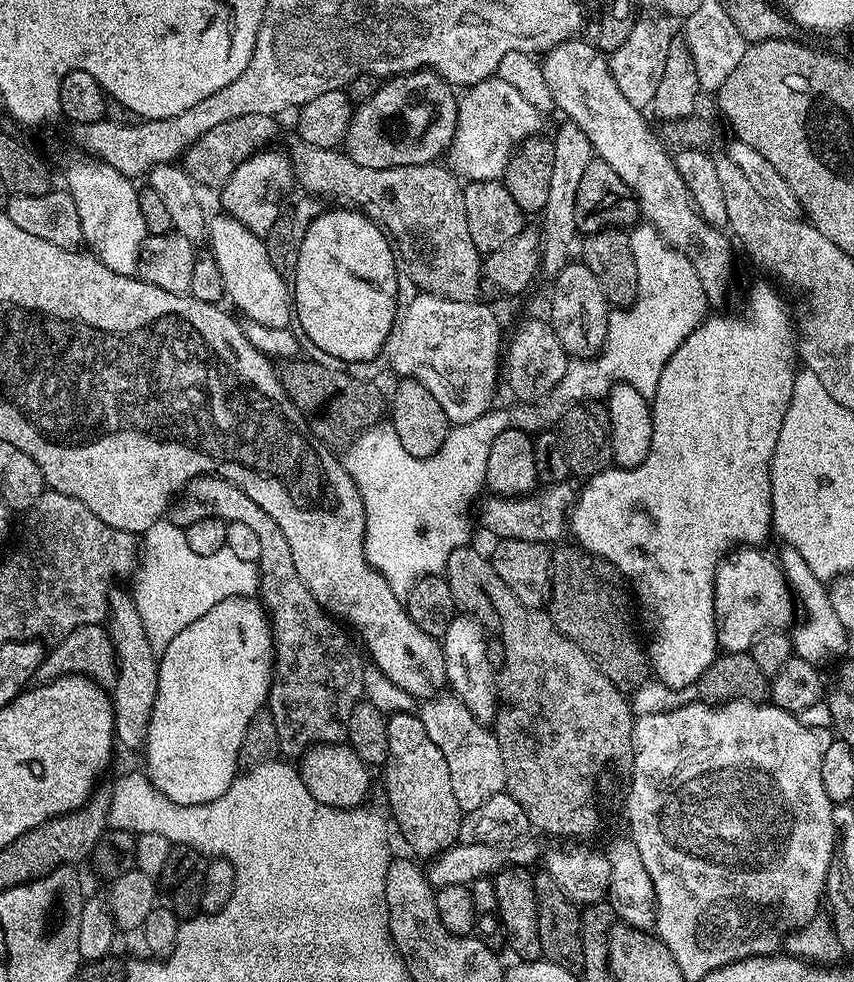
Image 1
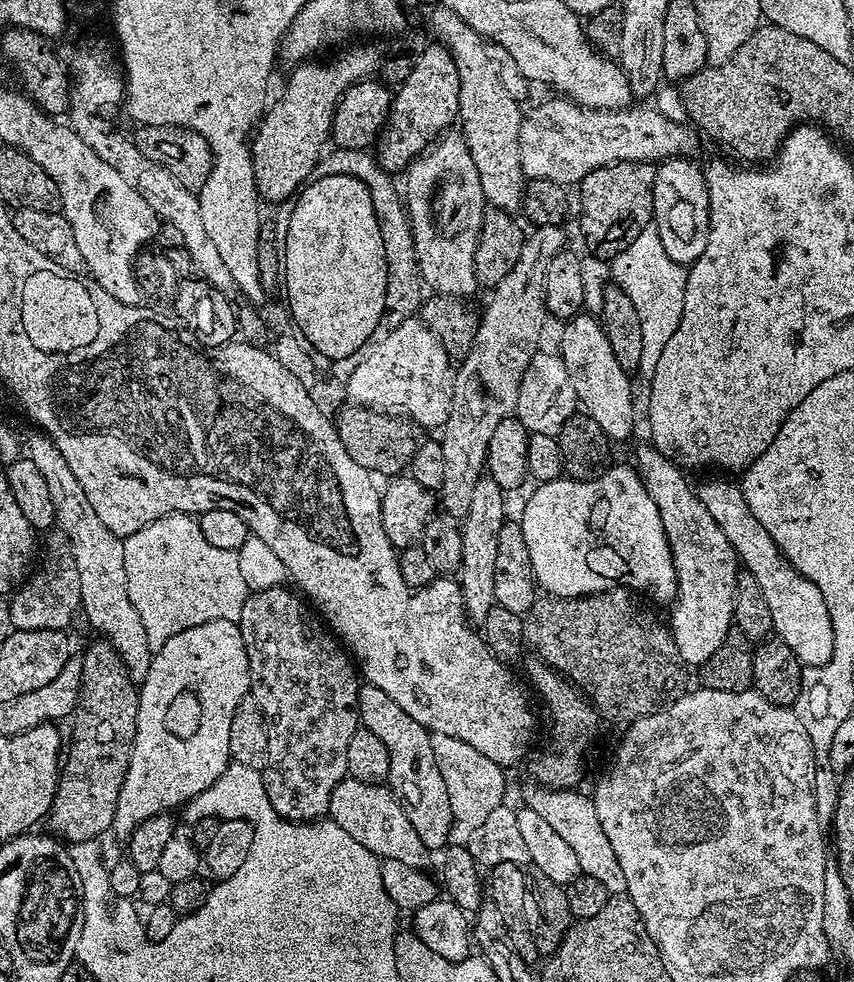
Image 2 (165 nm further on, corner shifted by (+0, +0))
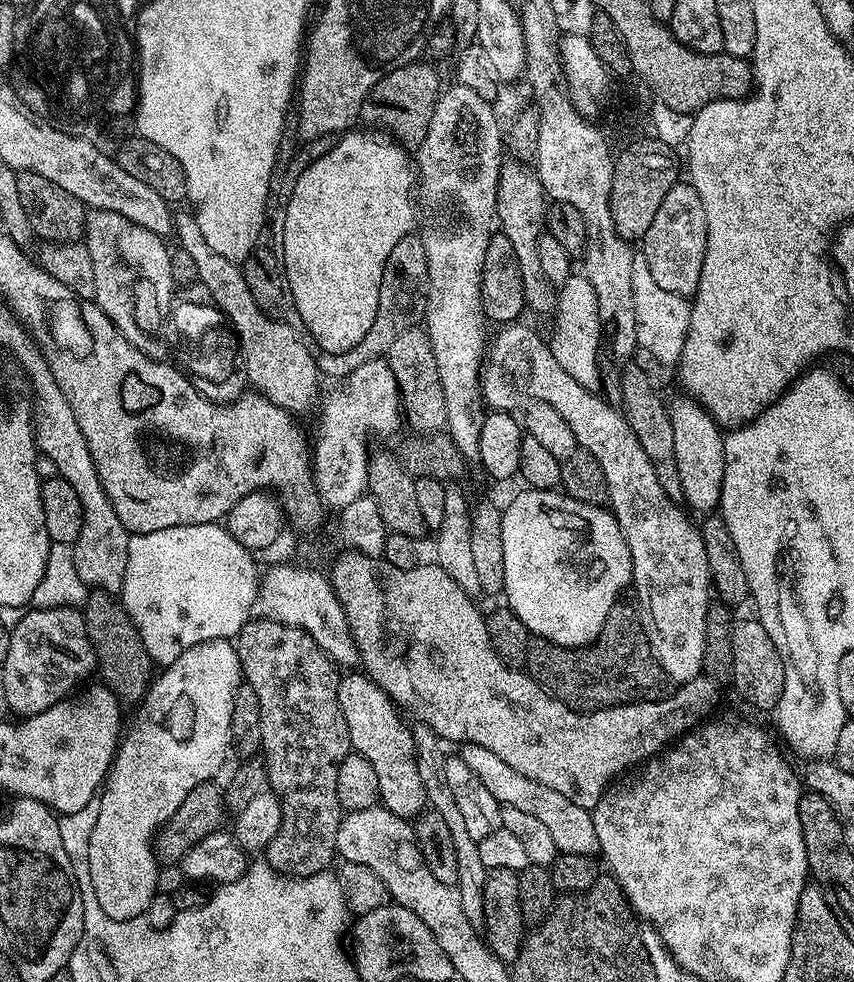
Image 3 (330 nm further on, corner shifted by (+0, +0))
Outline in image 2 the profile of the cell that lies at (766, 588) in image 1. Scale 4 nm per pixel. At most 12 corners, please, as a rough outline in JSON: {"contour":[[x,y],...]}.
{"contour":[[655,446],[636,456],[676,567],[670,631],[703,666],[734,628],[738,559]]}

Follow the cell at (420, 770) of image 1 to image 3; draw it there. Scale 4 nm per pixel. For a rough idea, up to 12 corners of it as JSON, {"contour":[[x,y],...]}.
{"contour":[[363,671],[340,682],[350,742],[394,815],[429,807],[413,729]]}

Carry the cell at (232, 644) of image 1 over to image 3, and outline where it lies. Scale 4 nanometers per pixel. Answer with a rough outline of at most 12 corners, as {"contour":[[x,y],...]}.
{"contour":[[231,639],[148,685],[90,834],[115,920],[157,896],[154,834],[229,759]]}

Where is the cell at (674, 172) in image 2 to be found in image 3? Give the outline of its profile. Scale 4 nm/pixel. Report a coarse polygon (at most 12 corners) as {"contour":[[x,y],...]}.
{"contour":[[690,182],[664,195],[642,247],[658,286],[695,296],[706,210]]}

